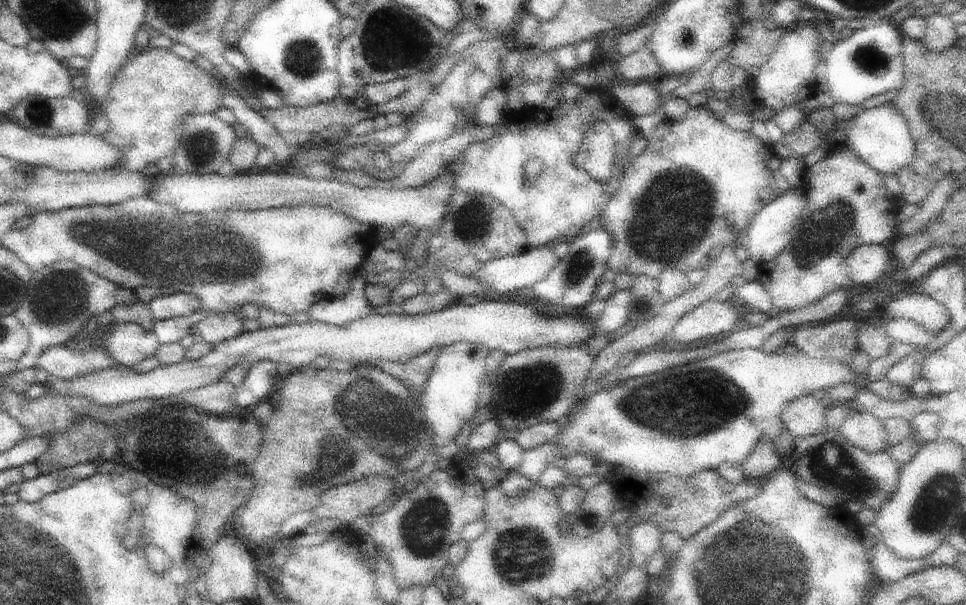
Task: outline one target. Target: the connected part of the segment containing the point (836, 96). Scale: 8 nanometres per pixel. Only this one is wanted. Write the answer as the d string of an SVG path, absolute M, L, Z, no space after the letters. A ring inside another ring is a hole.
M867 22L867 28L855 30L849 38L827 46L823 56L827 58L827 86L833 96L833 104L857 106L871 96L887 94L887 92L901 92L903 88L903 42L901 30L897 24Z

